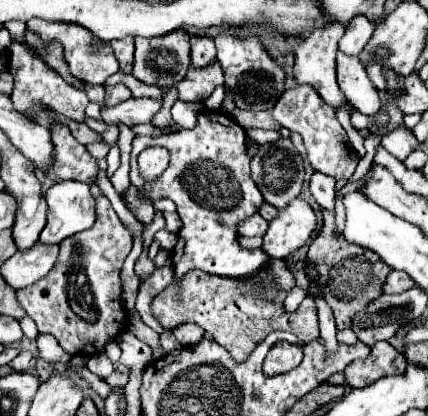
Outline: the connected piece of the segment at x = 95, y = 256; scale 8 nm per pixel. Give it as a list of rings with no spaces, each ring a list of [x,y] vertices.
[[[100,194],[96,200],[96,224],[62,240],[58,262],[50,274],[22,290],[16,290],[16,298],[26,314],[36,322],[38,332],[56,336],[58,344],[68,354],[98,354],[126,328],[126,310],[120,300],[120,268],[130,250],[130,232],[118,220],[110,200]]]

